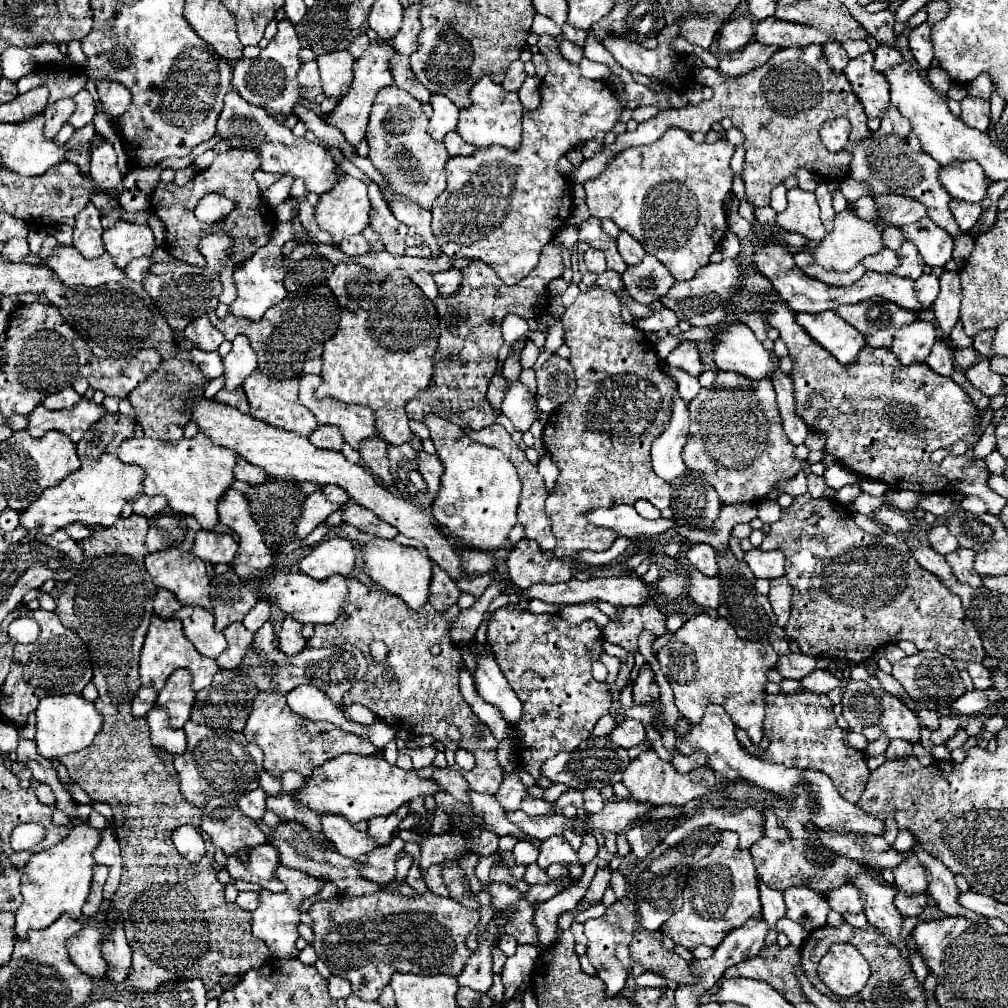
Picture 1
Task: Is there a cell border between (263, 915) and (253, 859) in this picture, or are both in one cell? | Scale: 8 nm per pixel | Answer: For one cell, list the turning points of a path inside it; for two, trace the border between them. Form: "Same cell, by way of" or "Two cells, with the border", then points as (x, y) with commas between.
Two cells, with the border (265, 889), (275, 893), (285, 890), (285, 884), (275, 879), (274, 872), (276, 871), (276, 868), (280, 865)

